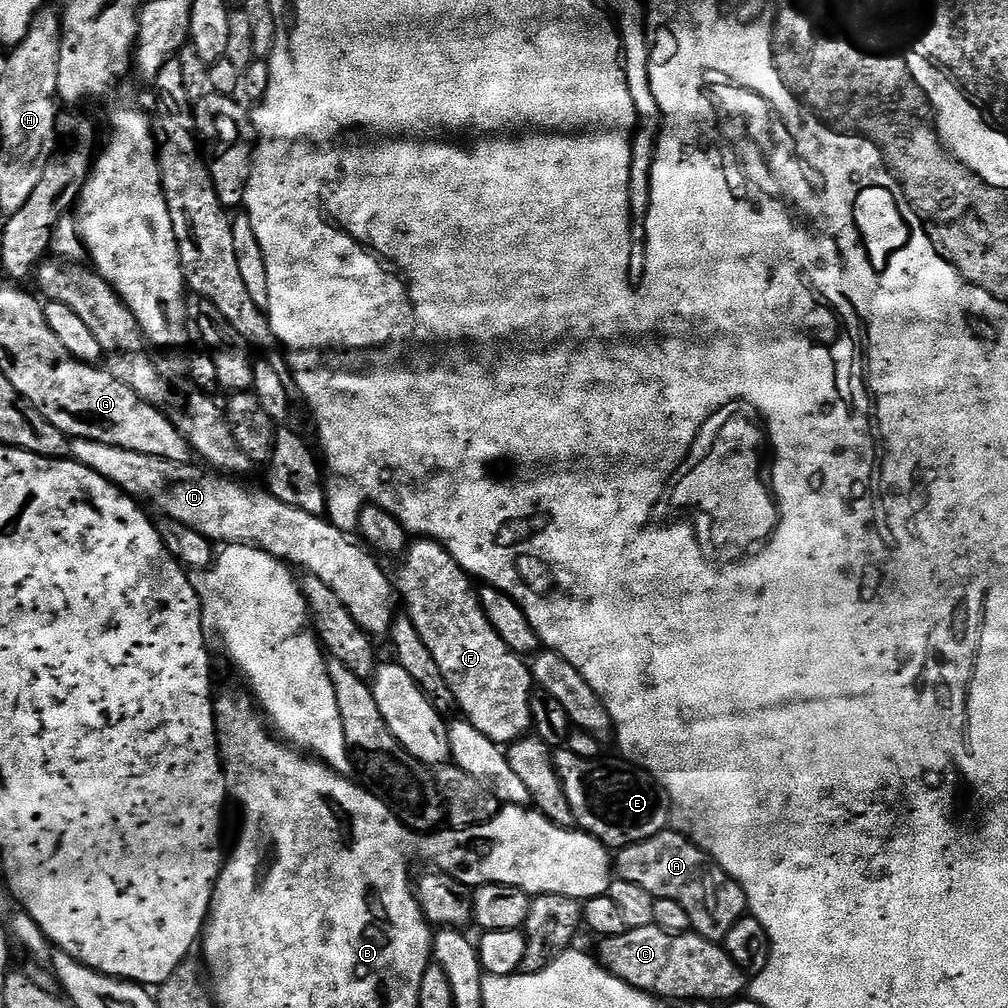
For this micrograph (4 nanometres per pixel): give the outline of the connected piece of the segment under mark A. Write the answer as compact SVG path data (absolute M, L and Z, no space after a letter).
M665 830L619 849L614 856L614 872L619 879L642 886L657 900L678 902L690 918L690 929L702 938L723 942L726 934L749 911L744 888L733 880L705 849L692 843L683 831Z

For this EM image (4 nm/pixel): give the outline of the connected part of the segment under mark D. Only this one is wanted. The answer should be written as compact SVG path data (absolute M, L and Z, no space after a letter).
M73 439L70 444L70 456L77 464L85 464L90 470L94 470L98 474L102 474L102 478L106 478L116 488L120 488L123 492L128 493L129 496L135 498L137 501L145 502L149 500L158 511L164 512L163 514L169 520L177 520L182 522L182 526L186 526L190 530L198 530L198 534L202 534L206 539L219 542L221 545L226 544L253 544L255 548L261 548L263 552L269 552L270 555L276 556L279 560L287 562L289 565L297 566L301 564L305 569L303 570L307 575L318 578L322 582L326 582L326 586L330 586L334 590L334 594L338 594L338 598L342 598L342 606L346 606L346 610L350 610L350 614L354 618L354 622L358 622L358 626L362 626L362 630L368 633L373 638L379 636L387 637L392 630L392 620L398 615L398 593L393 577L384 573L384 568L379 564L377 557L363 543L352 541L353 537L340 529L336 524L324 516L315 516L314 514L306 514L306 510L298 510L298 506L288 506L286 502L278 502L278 498L274 498L271 492L261 490L255 492L252 488L243 488L239 479L233 478L228 474L221 474L216 470L205 470L203 467L196 468L192 464L175 464L169 460L162 458L154 458L150 454L134 454L134 450L122 450L118 446L108 446L102 442L94 442L93 440L78 440Z

